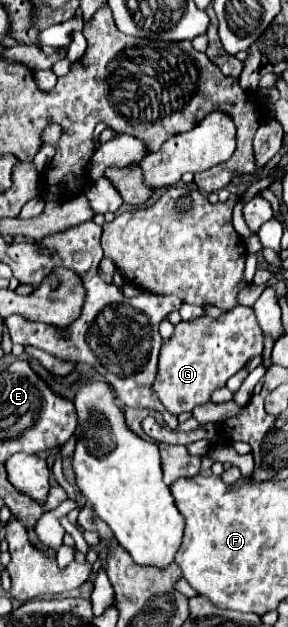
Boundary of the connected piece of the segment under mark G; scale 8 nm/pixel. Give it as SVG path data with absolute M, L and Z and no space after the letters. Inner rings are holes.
M235 306L219 318L197 318L193 322L179 322L169 342L163 342L159 356L159 378L155 380L155 394L173 414L191 412L197 404L209 402L213 390L223 388L229 376L239 372L249 358L263 352L263 330L257 324L255 310Z

